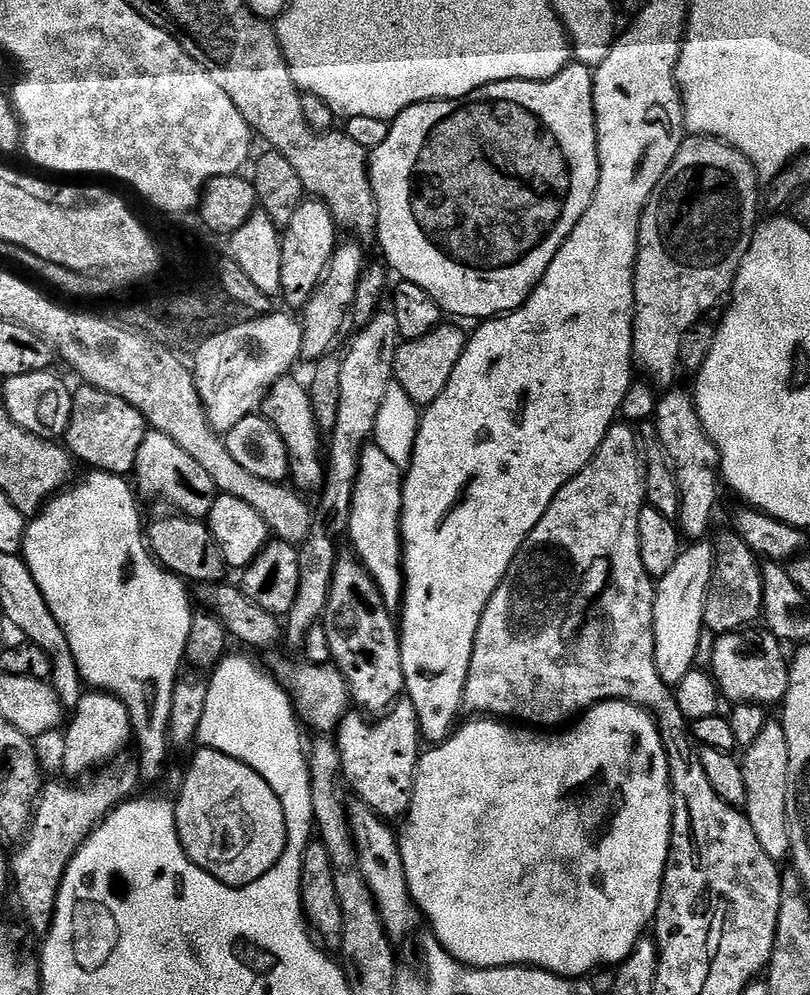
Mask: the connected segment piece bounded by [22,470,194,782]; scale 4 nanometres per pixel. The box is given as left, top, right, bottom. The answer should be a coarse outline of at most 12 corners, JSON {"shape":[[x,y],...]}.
{"shape":[[92,470],[22,557],[80,680],[163,774],[194,615],[125,477]]}

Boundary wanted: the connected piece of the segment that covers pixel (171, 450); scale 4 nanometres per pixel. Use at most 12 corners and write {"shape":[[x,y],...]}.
{"shape":[[142,438],[134,484],[203,521],[218,495],[174,438]]}

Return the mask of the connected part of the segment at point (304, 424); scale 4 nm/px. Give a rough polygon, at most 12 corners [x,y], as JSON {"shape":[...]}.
{"shape":[[283,376],[262,414],[288,451],[301,493],[324,487],[326,448],[308,388]]}

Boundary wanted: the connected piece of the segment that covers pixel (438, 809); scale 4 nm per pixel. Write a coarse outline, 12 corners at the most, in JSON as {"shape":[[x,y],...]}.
{"shape":[[626,700],[472,718],[398,839],[468,968],[584,978],[660,905],[672,783]]}

